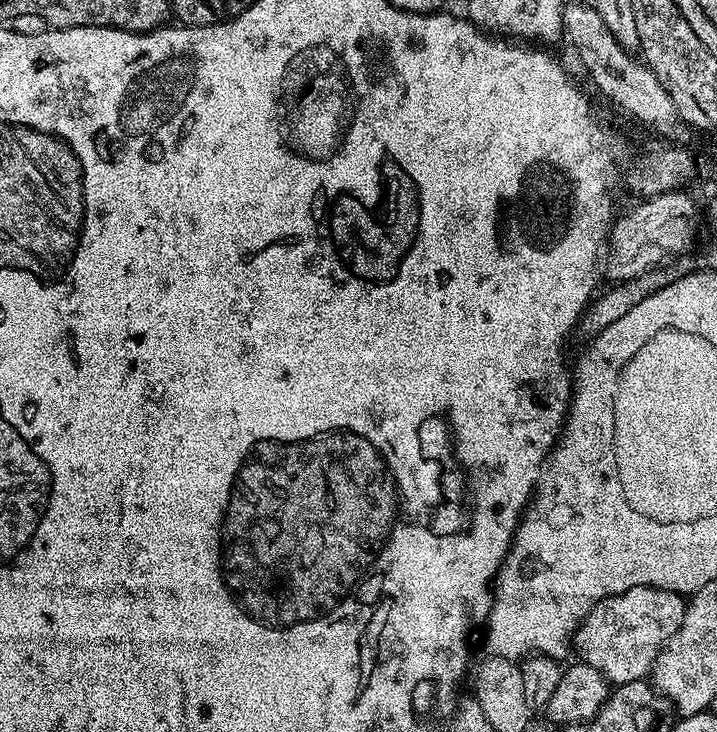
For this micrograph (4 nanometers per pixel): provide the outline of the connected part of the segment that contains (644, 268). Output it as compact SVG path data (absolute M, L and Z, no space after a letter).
M677 190L641 199L641 204L636 205L625 216L619 215L615 219L610 229L610 243L606 248L606 276L607 279L609 276L609 281L623 282L630 278L638 278L652 268L661 267L671 252L680 252L684 244L691 242L692 234L696 230L696 204L686 193L687 191Z

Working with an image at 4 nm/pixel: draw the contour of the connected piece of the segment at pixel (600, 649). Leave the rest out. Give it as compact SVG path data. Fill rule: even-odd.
M634 586L622 594L597 600L574 637L574 652L583 663L594 666L607 678L609 685L643 680L652 671L656 656L664 643L682 626L686 600L679 592L665 588Z

